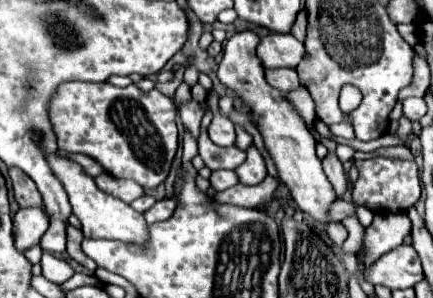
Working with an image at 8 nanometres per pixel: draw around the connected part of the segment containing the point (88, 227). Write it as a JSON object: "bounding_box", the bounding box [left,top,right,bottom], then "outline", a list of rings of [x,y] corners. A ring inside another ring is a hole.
{"bounding_box":[47,153,149,247],"outline":[[[53,153],[51,157],[47,157],[53,173],[59,177],[59,181],[63,181],[63,187],[69,195],[69,203],[73,207],[73,213],[79,217],[81,221],[81,231],[85,237],[89,239],[115,239],[127,245],[137,245],[143,247],[149,241],[149,231],[147,231],[147,223],[143,219],[141,213],[137,213],[135,209],[131,209],[131,205],[123,203],[121,199],[107,195],[105,191],[101,191],[93,177],[87,177],[79,165],[75,165],[69,159],[57,157],[57,153]]]}

